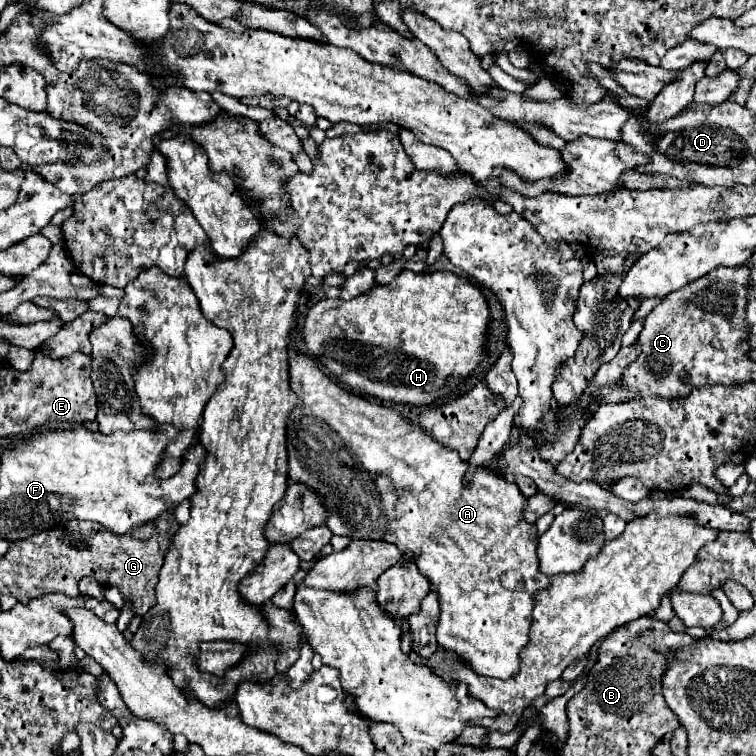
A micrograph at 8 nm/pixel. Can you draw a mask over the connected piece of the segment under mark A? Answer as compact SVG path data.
M294 355L288 361L288 367L290 367L290 387L294 389L296 395L300 395L300 403L296 405L296 409L292 409L292 413L288 417L288 477L296 483L306 485L314 493L318 493L318 497L322 499L322 503L326 505L326 511L328 511L326 527L334 535L348 537L348 539L388 541L388 543L394 543L401 552L412 550L414 559L416 559L416 567L420 569L420 573L424 577L428 577L430 585L434 585L436 593L438 593L440 623L438 623L438 629L436 629L436 641L438 641L440 647L456 651L480 675L488 675L488 677L496 677L496 679L508 679L508 677L516 675L518 669L520 669L518 653L528 643L528 631L530 631L532 607L534 607L534 593L538 593L540 589L544 589L550 583L550 577L546 577L538 571L538 555L536 555L536 543L538 541L534 539L536 525L526 523L524 517L522 517L522 509L526 505L526 499L522 497L520 489L514 483L510 483L508 479L504 479L500 473L494 473L492 469L486 469L486 467L480 467L474 473L474 477L470 481L466 481L464 475L466 475L468 463L460 459L458 451L446 449L444 445L434 441L424 429L420 429L420 425L412 423L410 419L400 415L396 409L382 407L378 403L372 403L372 401L368 401L360 395L354 395L354 393L342 389L332 379L328 379L328 375L324 375L324 371L316 365L316 361L308 359L306 355Z

